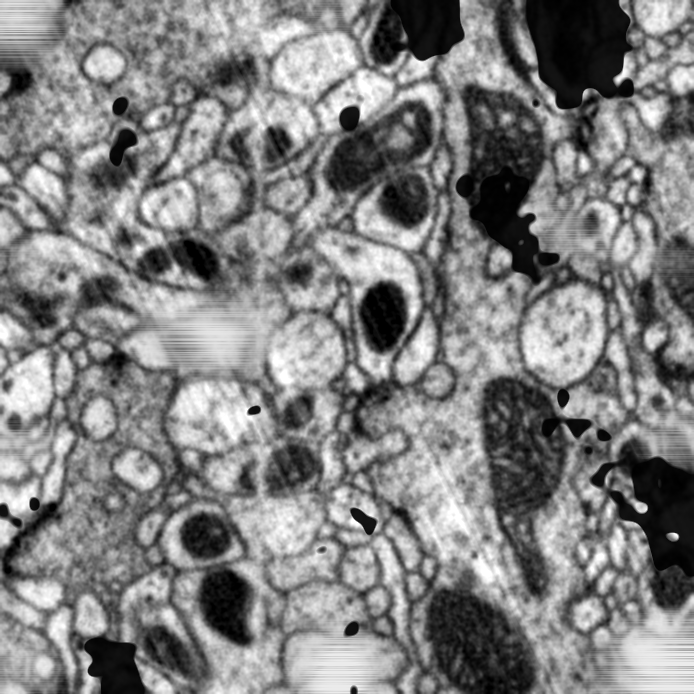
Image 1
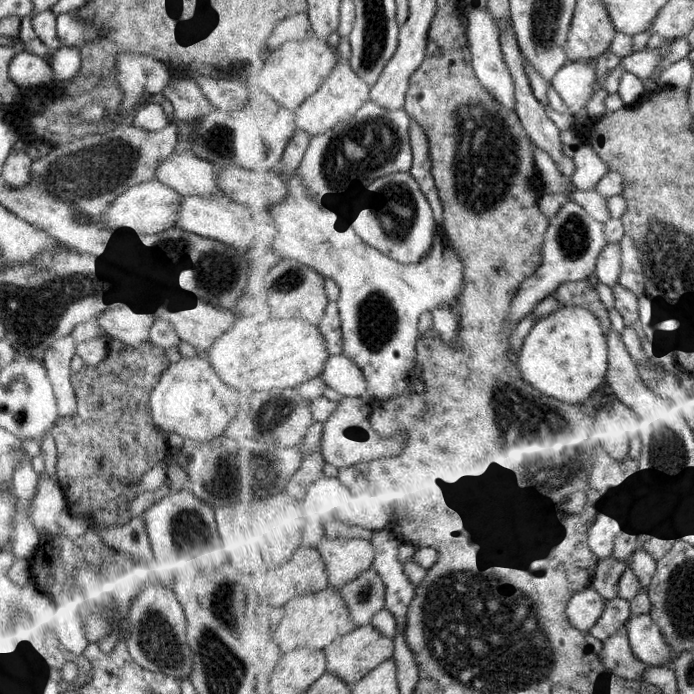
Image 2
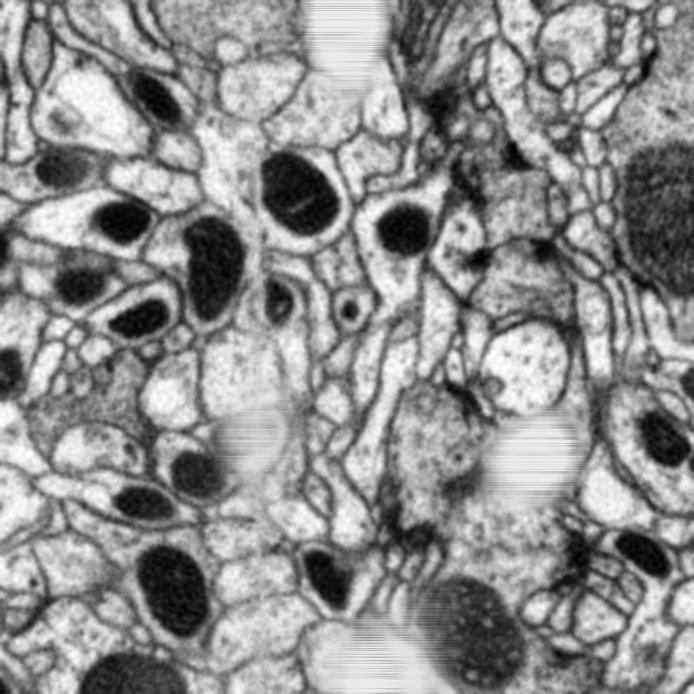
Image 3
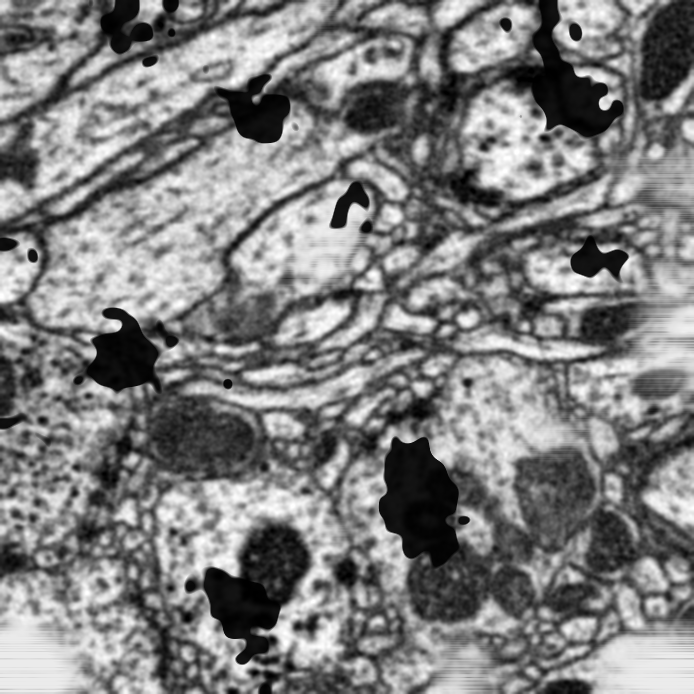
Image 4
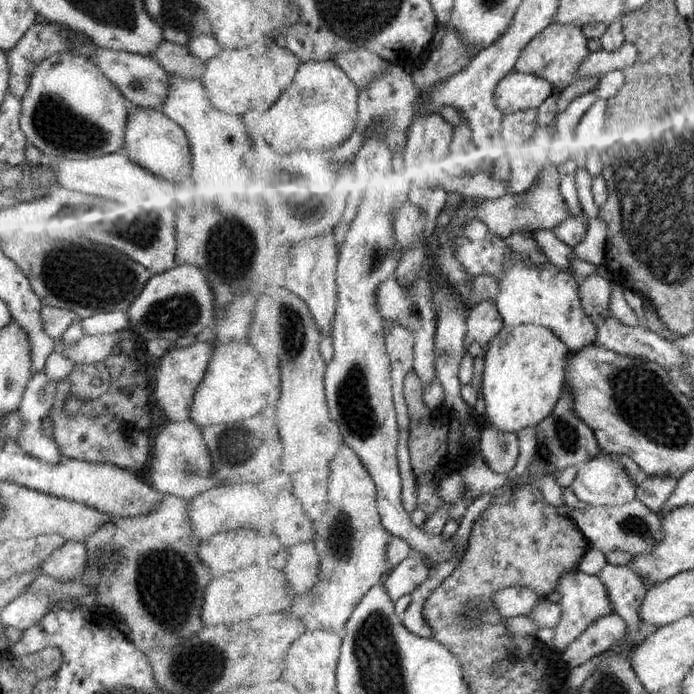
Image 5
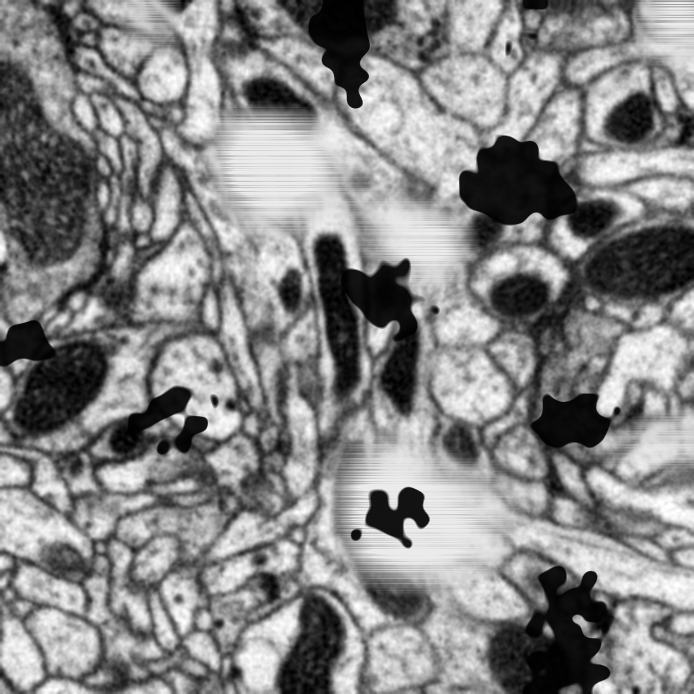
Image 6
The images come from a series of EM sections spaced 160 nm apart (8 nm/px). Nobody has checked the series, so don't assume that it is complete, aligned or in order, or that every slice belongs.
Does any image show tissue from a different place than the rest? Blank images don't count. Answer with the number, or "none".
4

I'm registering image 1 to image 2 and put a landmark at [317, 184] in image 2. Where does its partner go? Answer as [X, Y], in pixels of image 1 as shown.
[321, 180]

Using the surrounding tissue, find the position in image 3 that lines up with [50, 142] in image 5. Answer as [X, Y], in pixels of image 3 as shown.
[61, 140]

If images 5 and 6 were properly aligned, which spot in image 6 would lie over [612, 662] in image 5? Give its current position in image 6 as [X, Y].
[106, 650]

